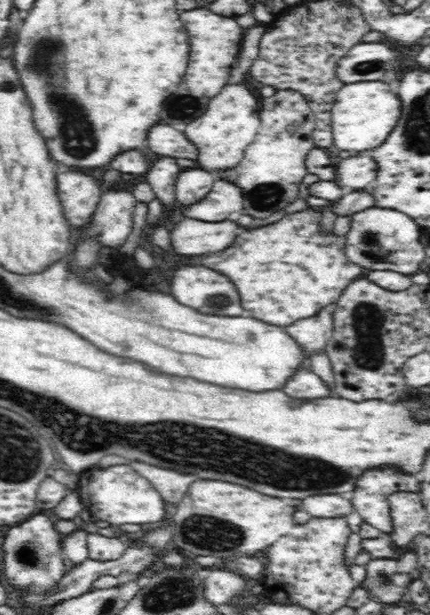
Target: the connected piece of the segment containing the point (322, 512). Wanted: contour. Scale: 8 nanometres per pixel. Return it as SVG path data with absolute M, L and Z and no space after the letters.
M315 494L303 498L301 505L314 518L346 517L355 510L350 500L338 494Z

